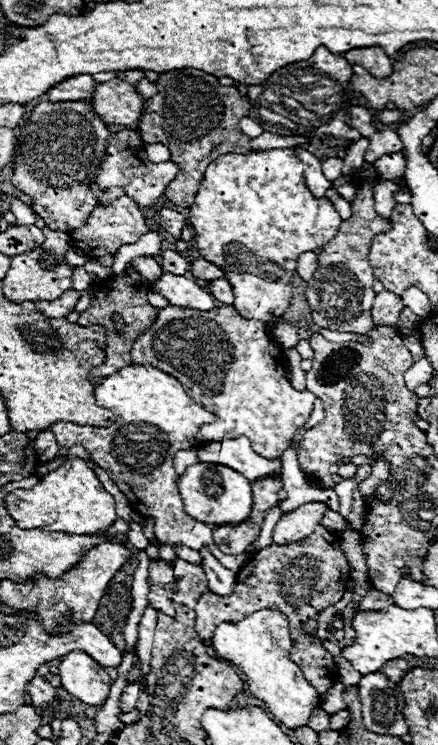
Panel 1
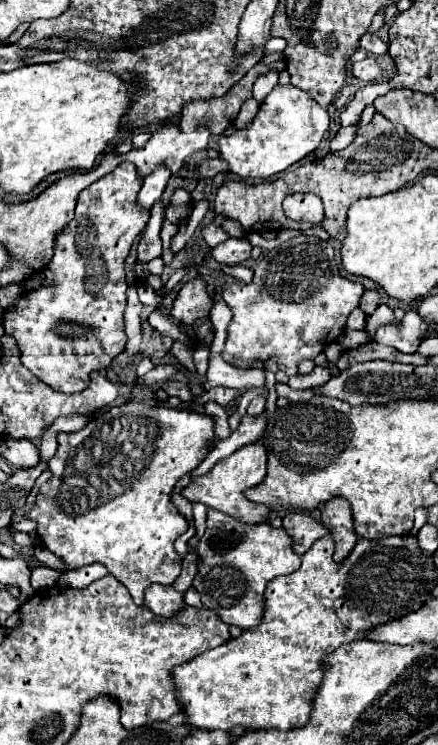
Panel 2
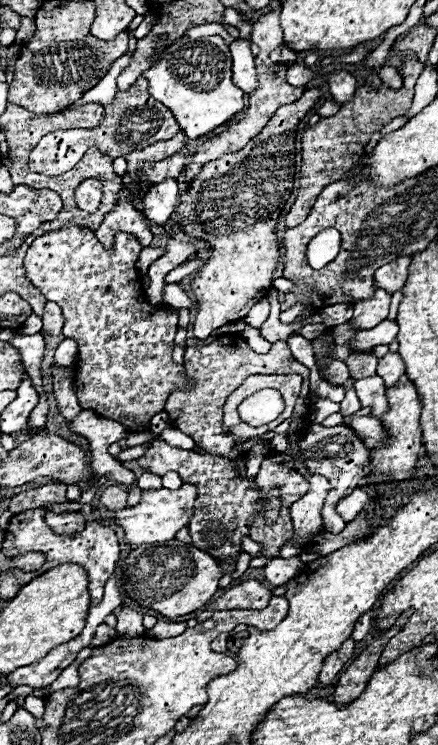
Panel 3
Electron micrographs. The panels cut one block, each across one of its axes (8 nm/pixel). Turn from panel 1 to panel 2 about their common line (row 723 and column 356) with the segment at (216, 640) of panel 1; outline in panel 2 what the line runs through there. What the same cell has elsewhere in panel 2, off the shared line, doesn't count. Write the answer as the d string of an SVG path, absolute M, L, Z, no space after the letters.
M300 234L274 250L266 252L266 256L256 264L254 280L250 284L224 284L222 298L232 308L232 322L228 326L228 340L224 348L224 360L230 362L236 358L236 366L248 368L254 360L278 358L280 370L288 376L296 374L296 366L302 360L314 360L324 348L344 334L344 326L348 314L360 306L360 298L364 294L364 286L360 282L352 282L340 274L340 268L334 264L334 248L332 244L316 238Z

